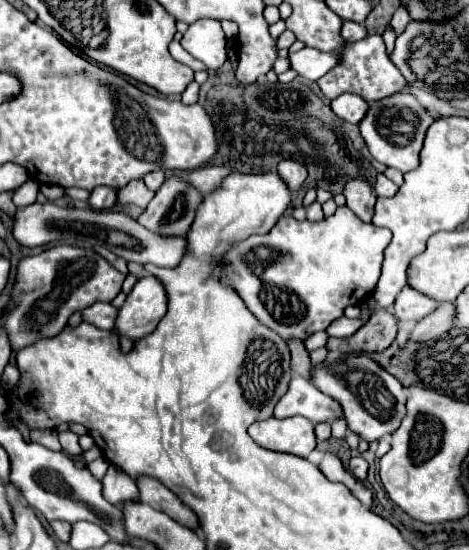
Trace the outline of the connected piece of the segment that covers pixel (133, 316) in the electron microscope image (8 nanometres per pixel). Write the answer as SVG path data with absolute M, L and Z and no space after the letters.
M146 275L146 277L142 277L142 279L134 285L132 293L126 297L122 309L118 311L118 317L116 317L116 323L114 323L114 329L112 329L112 331L114 331L118 337L128 337L132 343L136 343L136 341L140 341L142 337L150 335L150 333L156 329L156 325L160 323L160 319L164 317L164 313L166 313L164 287L160 285L160 281L158 281L156 277Z

